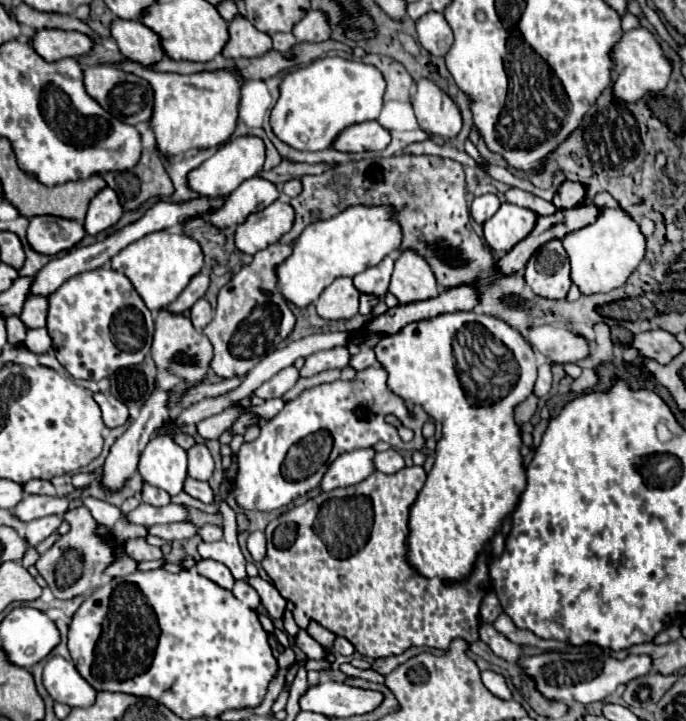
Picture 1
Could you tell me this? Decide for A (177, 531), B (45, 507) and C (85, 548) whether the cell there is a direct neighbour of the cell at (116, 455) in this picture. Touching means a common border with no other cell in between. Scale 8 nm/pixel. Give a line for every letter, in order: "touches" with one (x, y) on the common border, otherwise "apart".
A: apart
B: apart
C: apart

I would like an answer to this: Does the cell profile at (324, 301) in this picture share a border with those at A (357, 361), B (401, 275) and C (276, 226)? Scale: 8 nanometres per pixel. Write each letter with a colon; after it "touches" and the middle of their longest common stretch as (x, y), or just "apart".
A: apart
B: apart
C: apart

